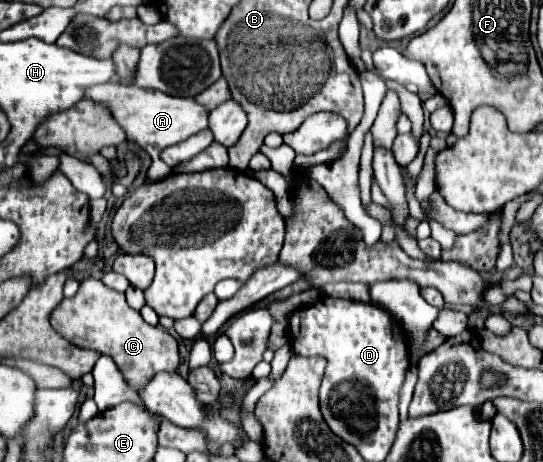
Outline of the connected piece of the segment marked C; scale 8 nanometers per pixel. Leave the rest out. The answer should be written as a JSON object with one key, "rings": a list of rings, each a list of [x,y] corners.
{"rings":[[[84,279],[78,293],[72,299],[64,299],[50,319],[52,327],[70,343],[112,357],[126,383],[136,391],[142,391],[152,375],[158,375],[160,371],[174,373],[180,365],[176,339],[164,327],[148,325],[140,313],[126,303],[124,293],[106,287],[98,279]]]}

